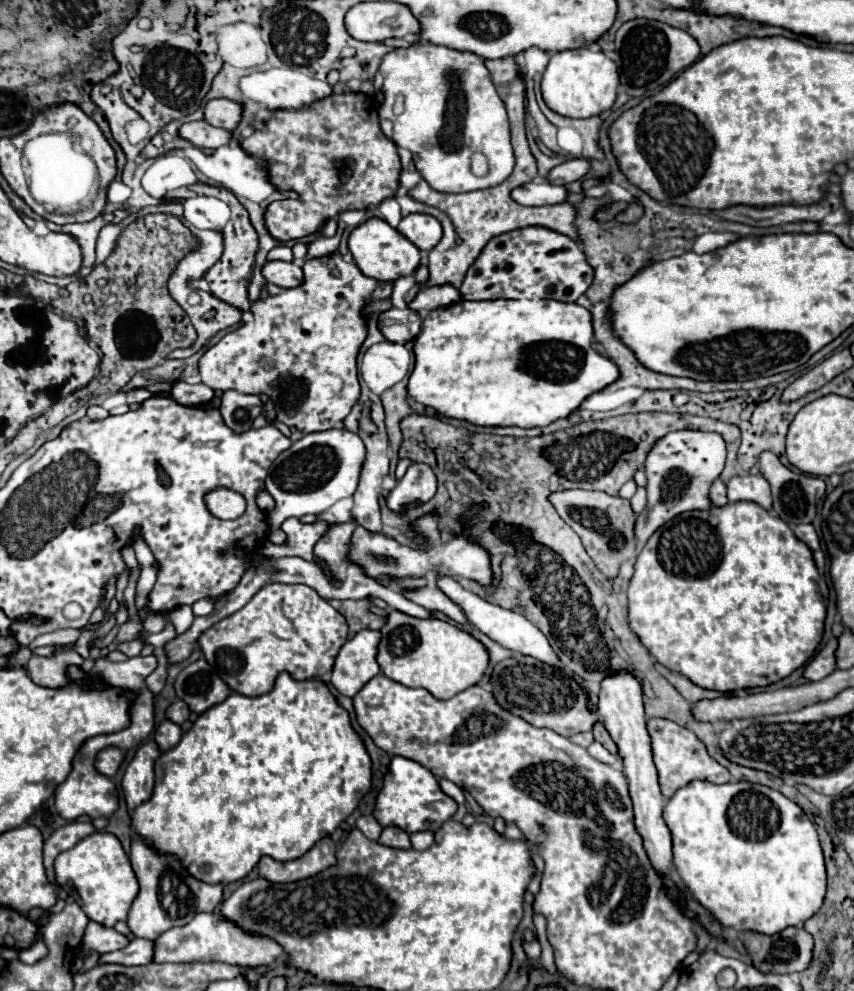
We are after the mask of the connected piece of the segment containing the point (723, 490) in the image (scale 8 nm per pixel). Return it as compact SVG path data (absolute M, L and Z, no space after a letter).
M715 480L715 484L711 486L711 502L717 508L727 504L727 486L723 484L723 480Z

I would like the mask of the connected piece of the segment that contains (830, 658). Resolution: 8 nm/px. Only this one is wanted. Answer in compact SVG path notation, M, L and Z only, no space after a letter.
M833 638L831 642L825 644L825 648L821 648L815 658L805 666L803 676L811 682L815 680L823 680L825 676L829 676L835 670L835 648L837 648L837 640Z

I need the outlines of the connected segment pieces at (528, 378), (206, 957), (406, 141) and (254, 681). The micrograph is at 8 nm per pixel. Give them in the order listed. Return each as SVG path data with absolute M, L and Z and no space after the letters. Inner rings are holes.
M461 300L459 304L451 304L449 308L431 310L429 316L423 320L423 328L415 340L415 368L409 378L409 396L423 404L435 408L439 414L449 418L467 420L475 426L519 426L519 428L535 428L547 426L559 418L567 418L573 414L593 392L599 392L619 380L619 368L613 360L601 356L593 346L593 328L591 328L591 312L575 302L559 302L559 300L483 300L483 302L467 302Z
M217 912L197 914L189 924L163 932L154 942L153 962L227 962L239 966L269 966L283 954L281 946L269 938L259 938L243 932L235 924L221 918Z
M419 42L411 48L391 50L383 58L379 74L383 76L385 96L379 118L393 122L393 142L413 154L415 168L433 190L457 194L493 188L507 180L515 166L509 122L483 58ZM397 96L403 96L403 110L399 114L395 112ZM477 150L487 156L491 176L477 178L471 174L469 160Z
M267 584L263 586L241 610L215 622L199 638L203 658L215 668L219 678L235 692L245 696L261 696L273 688L275 678L281 672L289 672L293 680L321 680L331 674L339 648L347 642L345 618L323 600L313 588L305 584Z

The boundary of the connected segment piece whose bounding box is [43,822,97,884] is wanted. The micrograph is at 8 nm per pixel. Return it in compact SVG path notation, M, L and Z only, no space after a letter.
M69 822L61 828L57 828L49 840L44 842L43 846L43 864L46 870L46 875L51 884L56 882L55 871L54 871L54 861L57 858L57 854L73 848L79 840L91 836L95 830L95 826L79 826L79 822Z

